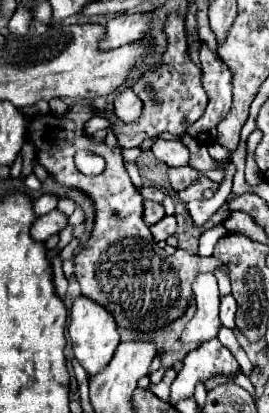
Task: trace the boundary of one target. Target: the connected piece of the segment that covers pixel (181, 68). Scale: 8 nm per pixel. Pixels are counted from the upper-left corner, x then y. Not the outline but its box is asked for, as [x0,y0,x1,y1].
[115,16,207,148]

